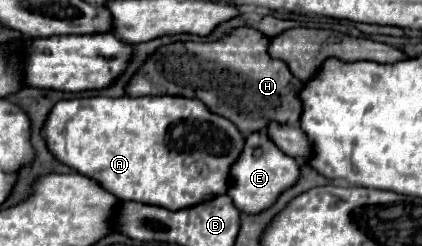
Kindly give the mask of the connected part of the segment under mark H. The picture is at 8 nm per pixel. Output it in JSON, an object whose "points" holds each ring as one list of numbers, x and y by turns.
{"points":[[234,28,230,34,216,42,172,42,160,46,156,52,152,52,146,62,140,66,140,70,132,76,132,80,126,84,128,96,184,96,184,98,198,98,208,106,210,112,228,118,240,132,260,132,266,130,268,122,280,122,288,126,296,126,296,116,300,116,300,100,298,92,302,88,302,82,292,76,288,66,282,60,274,60,268,56,268,38,260,34,254,28]]}

